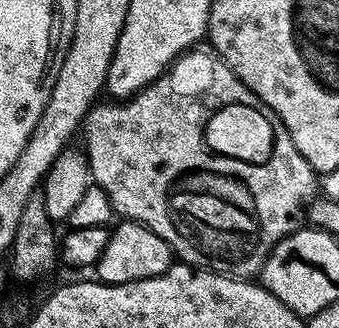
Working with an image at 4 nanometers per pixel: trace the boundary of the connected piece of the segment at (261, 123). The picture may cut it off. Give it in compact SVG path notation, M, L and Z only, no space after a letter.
M189 49L164 72L159 75L148 87L132 96L127 101L103 101L97 102L82 124L82 150L88 156L88 168L92 171L92 183L101 187L110 197L112 210L117 216L125 220L146 225L162 241L166 241L172 247L173 256L193 267L203 267L210 271L216 271L219 275L230 275L233 279L251 280L259 276L268 255L291 233L301 226L306 215L306 208L312 202L318 191L318 175L312 170L312 166L302 157L298 145L290 137L286 125L262 101L249 89L238 76L230 70L226 60L220 58L211 49Z

